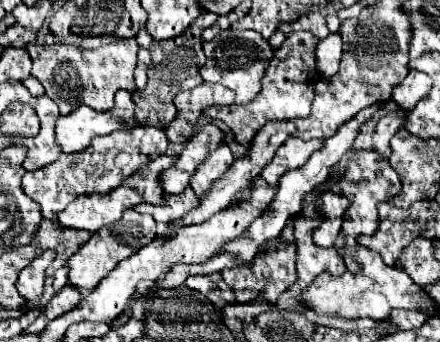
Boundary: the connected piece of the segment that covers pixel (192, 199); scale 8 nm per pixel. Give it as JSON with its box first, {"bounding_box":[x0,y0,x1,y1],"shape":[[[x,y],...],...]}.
{"bounding_box":[133,186,199,224],"shape":[[[190,186],[184,189],[182,195],[170,195],[165,192],[164,199],[165,201],[162,205],[154,206],[148,203],[140,203],[133,209],[139,213],[150,213],[156,222],[168,224],[181,218],[199,205],[199,199]]]}

